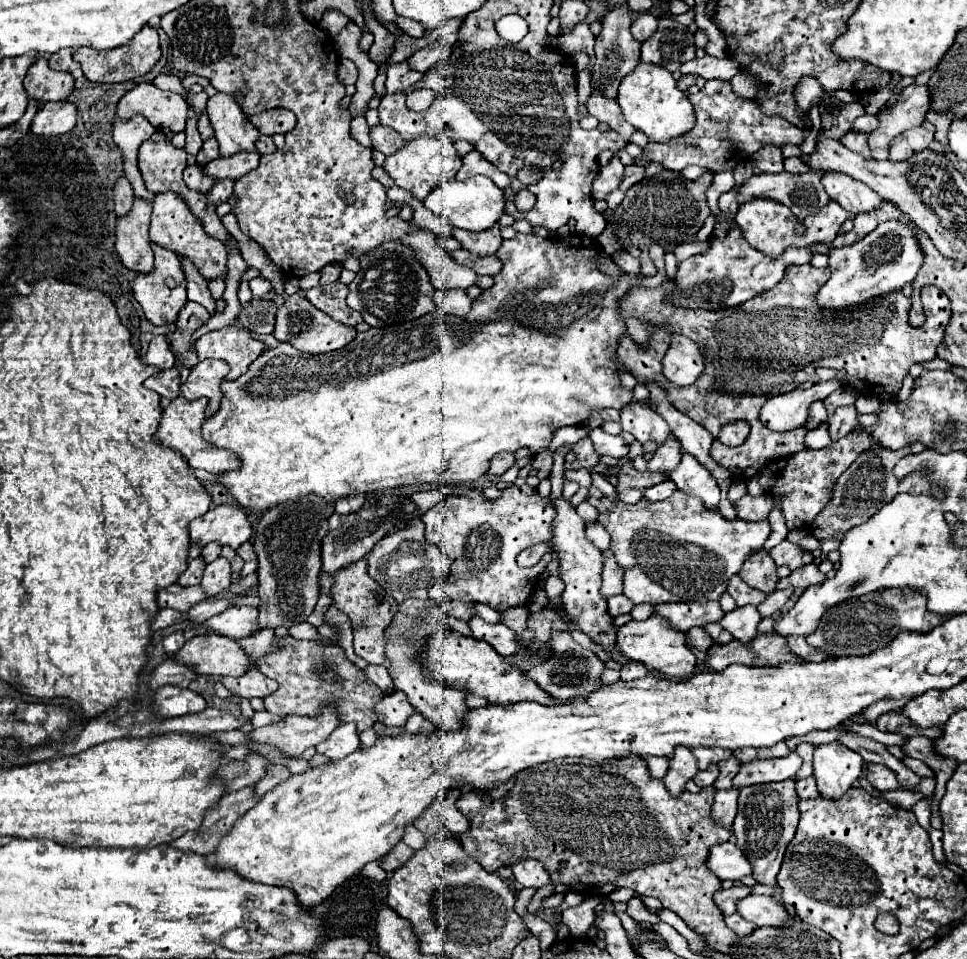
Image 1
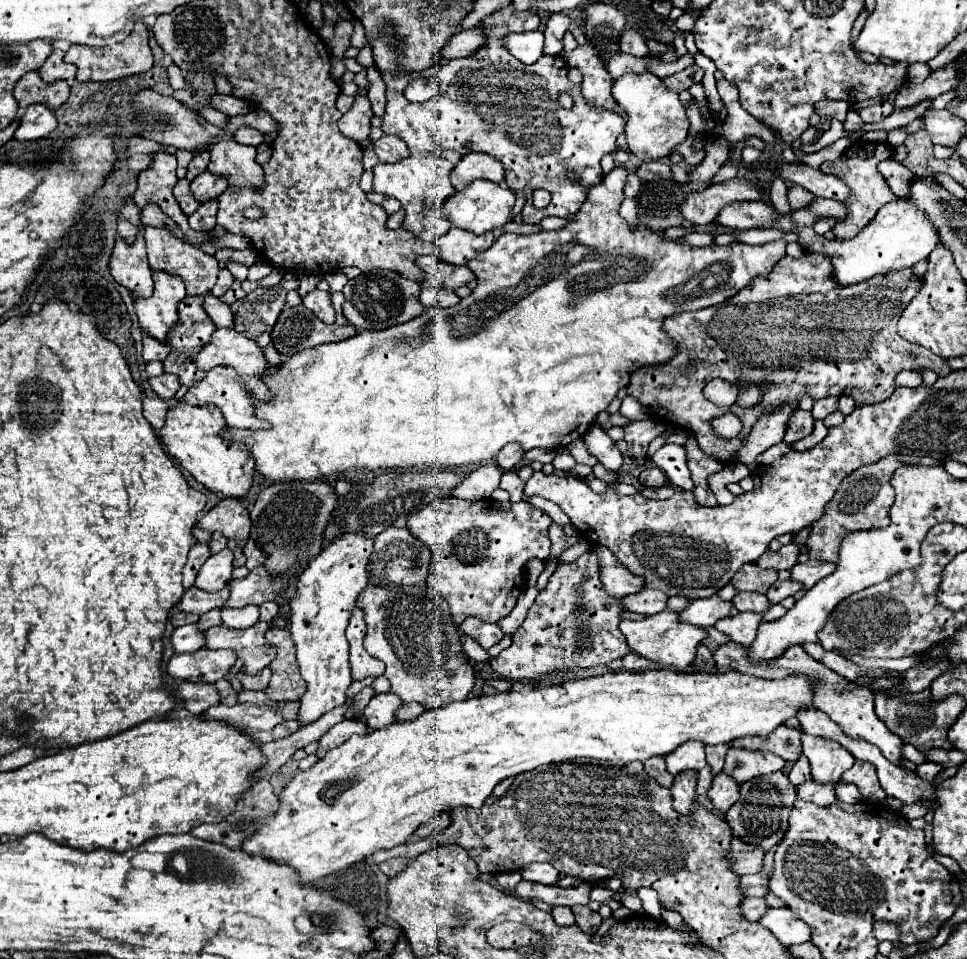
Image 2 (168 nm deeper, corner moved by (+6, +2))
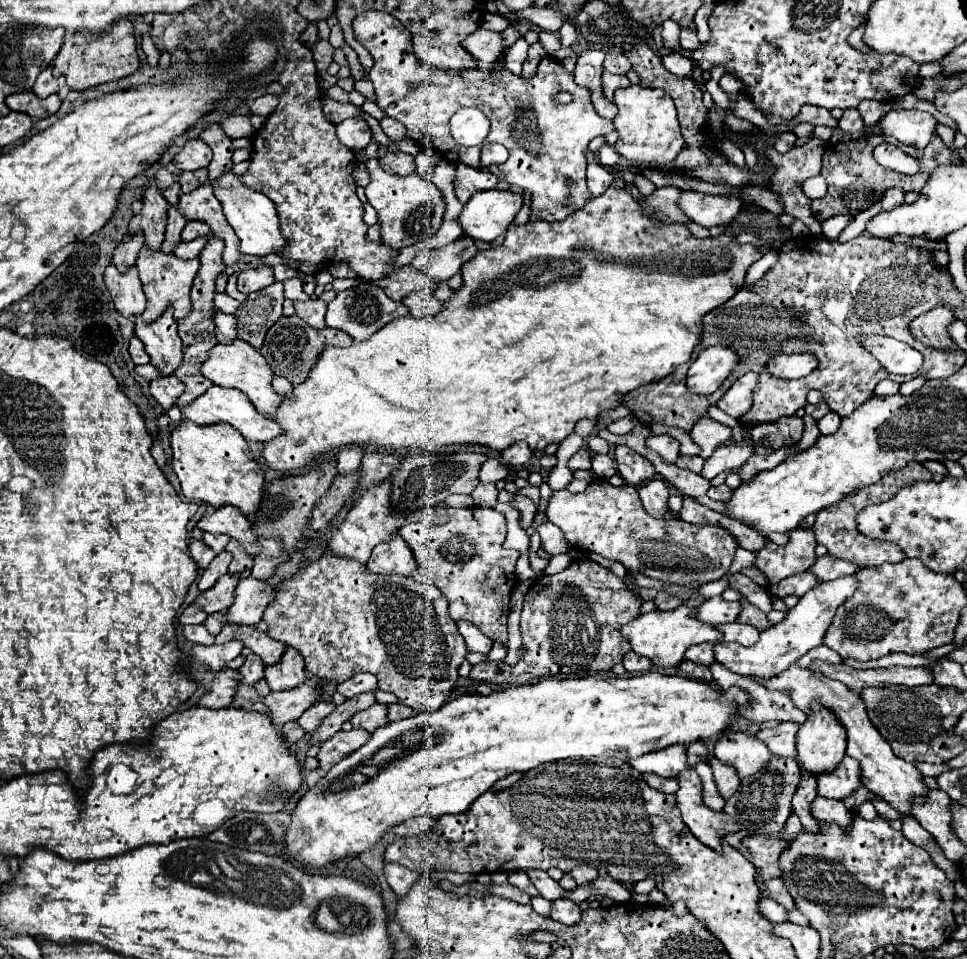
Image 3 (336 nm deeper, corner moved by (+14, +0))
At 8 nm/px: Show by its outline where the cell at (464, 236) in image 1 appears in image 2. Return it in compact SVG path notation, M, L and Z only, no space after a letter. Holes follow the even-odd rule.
M451 227L439 241L437 241L437 257L449 265L467 265L477 253L487 251L493 245L493 233L475 235L469 231L461 231Z

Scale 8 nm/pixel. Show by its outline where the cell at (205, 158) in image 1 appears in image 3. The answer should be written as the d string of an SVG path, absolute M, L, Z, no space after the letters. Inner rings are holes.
M197 169L197 171L183 171L179 175L179 183L181 183L181 193L189 193L195 187L199 187L201 183L207 181L207 169Z

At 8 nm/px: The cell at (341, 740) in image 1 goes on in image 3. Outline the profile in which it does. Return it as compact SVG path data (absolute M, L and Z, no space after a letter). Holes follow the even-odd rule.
M351 729L351 731L339 731L329 741L321 743L321 749L317 753L321 773L327 773L337 761L341 761L351 751L359 749L367 739L369 733L365 729Z

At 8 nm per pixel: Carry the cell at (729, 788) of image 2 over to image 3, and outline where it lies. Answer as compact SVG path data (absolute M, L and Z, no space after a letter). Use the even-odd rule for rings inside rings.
M715 757L709 761L711 769L713 769L713 777L715 777L715 783L717 783L717 791L723 799L729 799L735 791L737 791L737 785L739 785L739 777L735 775L735 771L723 763L719 763Z

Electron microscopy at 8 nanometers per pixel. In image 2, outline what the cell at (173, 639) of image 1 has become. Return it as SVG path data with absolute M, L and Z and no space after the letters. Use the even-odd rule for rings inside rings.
M183 625L173 631L171 643L175 647L175 653L197 651L197 649L205 647L205 633L197 625Z

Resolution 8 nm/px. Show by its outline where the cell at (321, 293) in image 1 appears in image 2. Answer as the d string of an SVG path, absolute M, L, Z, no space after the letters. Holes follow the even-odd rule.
M315 289L315 291L307 293L307 295L303 297L303 305L305 305L317 319L321 319L323 323L327 323L327 325L335 323L335 309L333 309L333 305L331 305L331 297L329 297L327 291Z

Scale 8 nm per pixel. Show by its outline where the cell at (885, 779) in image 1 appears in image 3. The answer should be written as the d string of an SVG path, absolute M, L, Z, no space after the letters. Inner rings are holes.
M845 757L833 773L817 775L817 793L831 799L845 799L861 787L861 767L855 759Z

